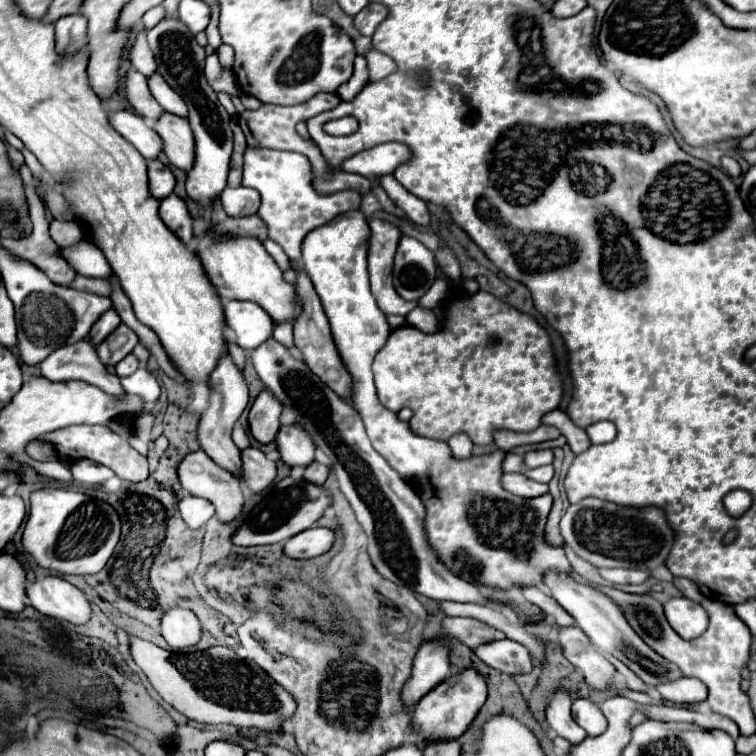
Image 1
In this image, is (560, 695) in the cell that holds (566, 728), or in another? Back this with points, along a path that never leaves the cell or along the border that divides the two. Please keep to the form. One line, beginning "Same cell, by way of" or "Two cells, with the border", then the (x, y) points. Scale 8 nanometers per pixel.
Same cell, by way of (559, 712)

